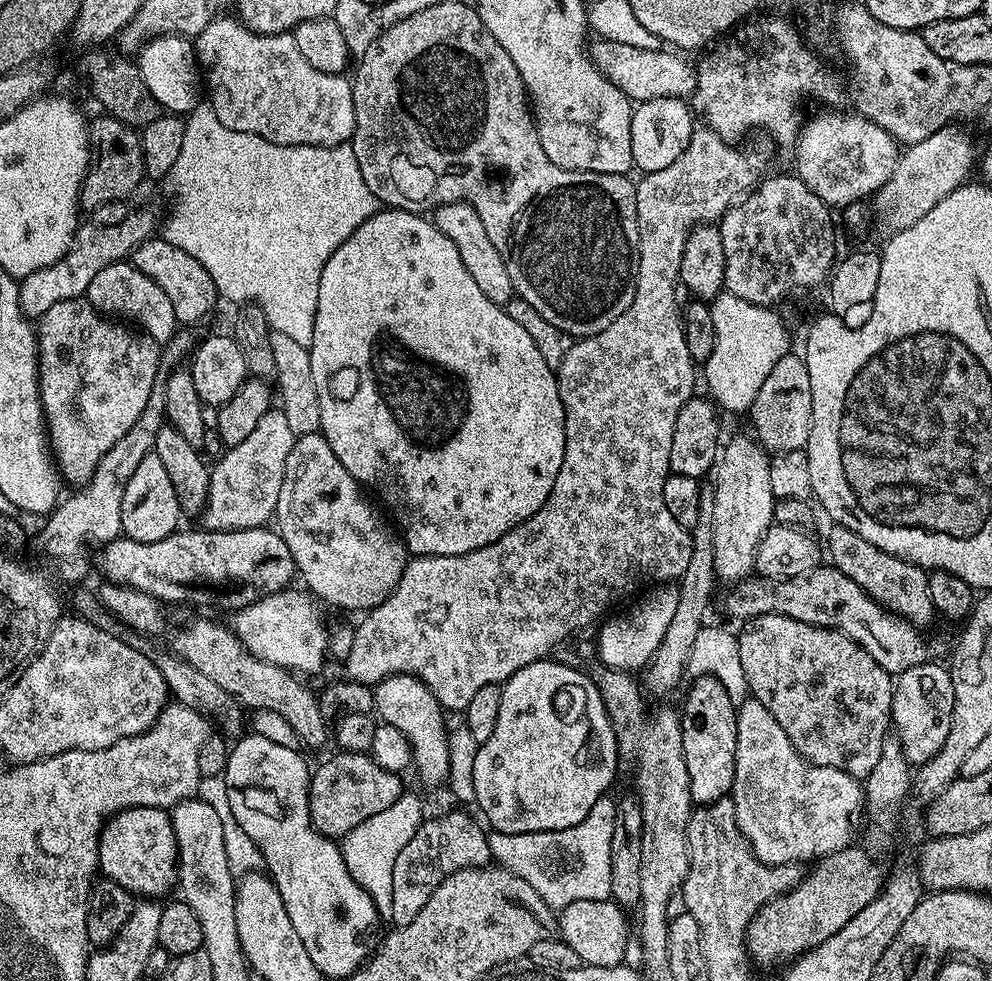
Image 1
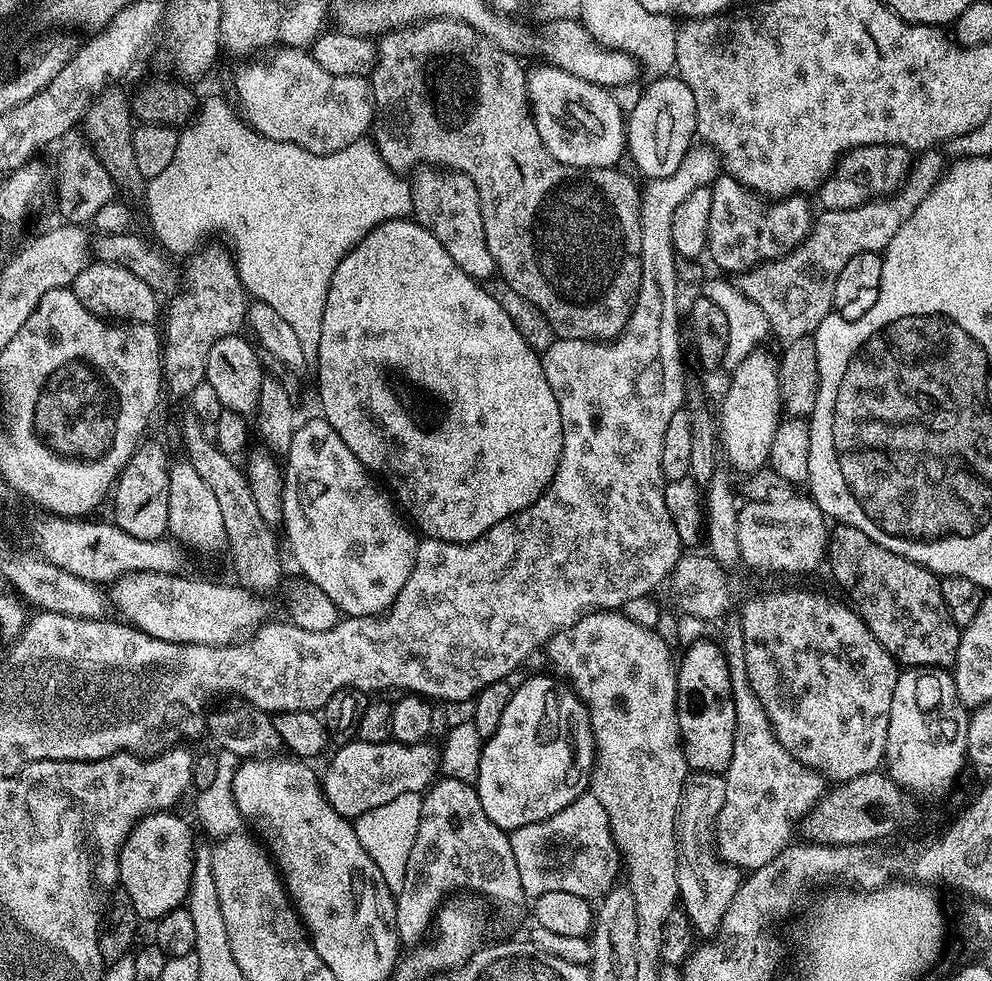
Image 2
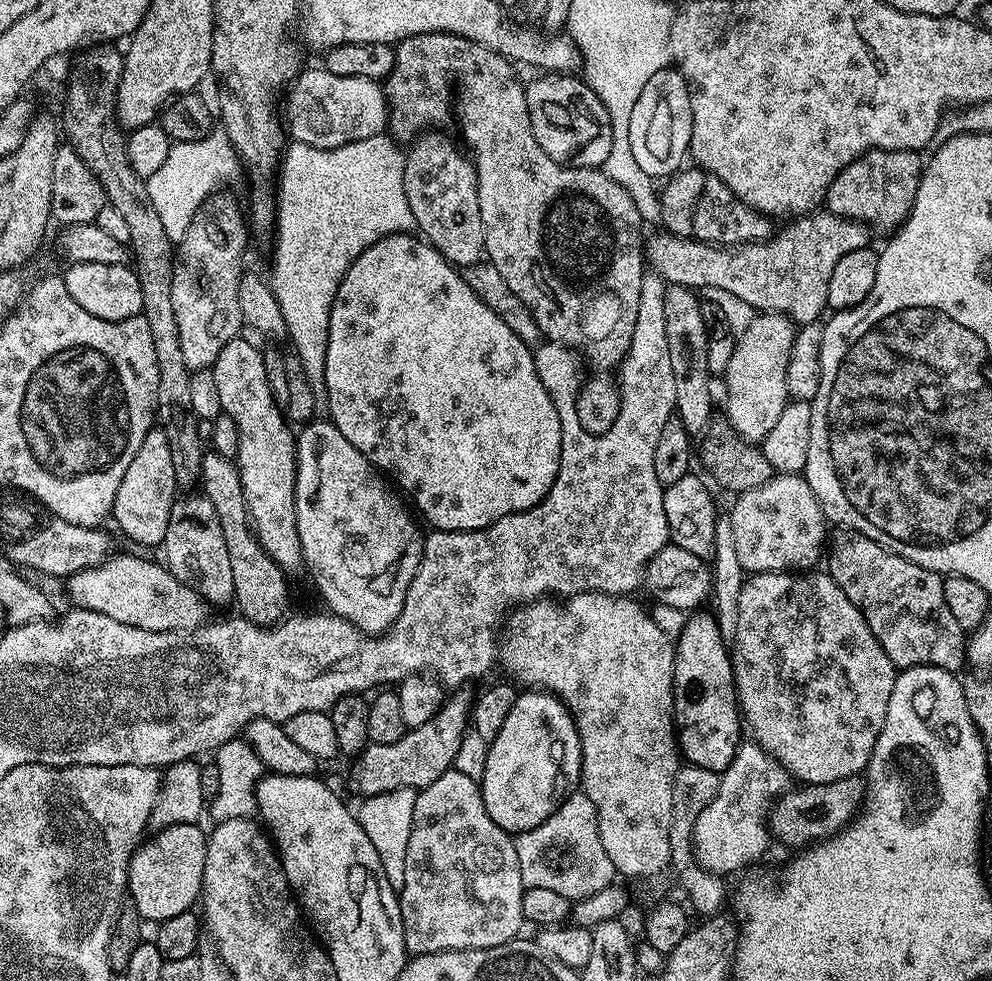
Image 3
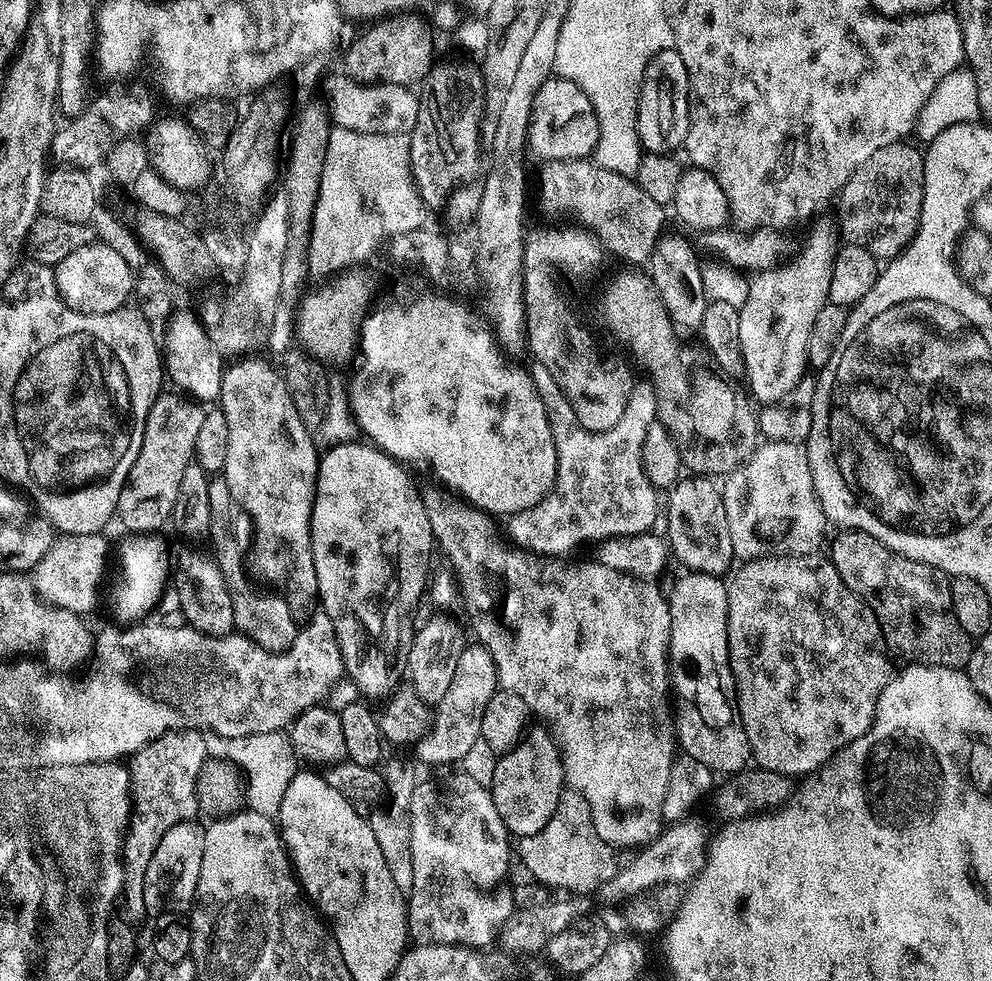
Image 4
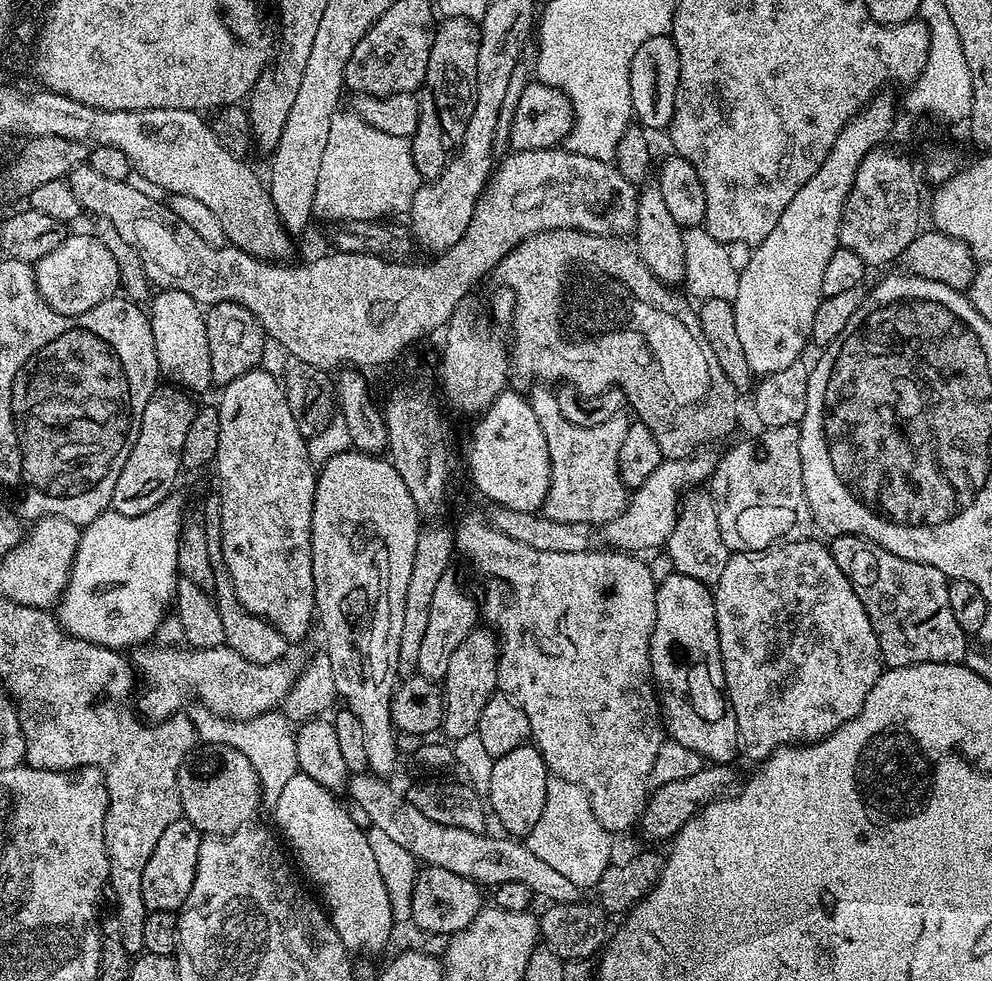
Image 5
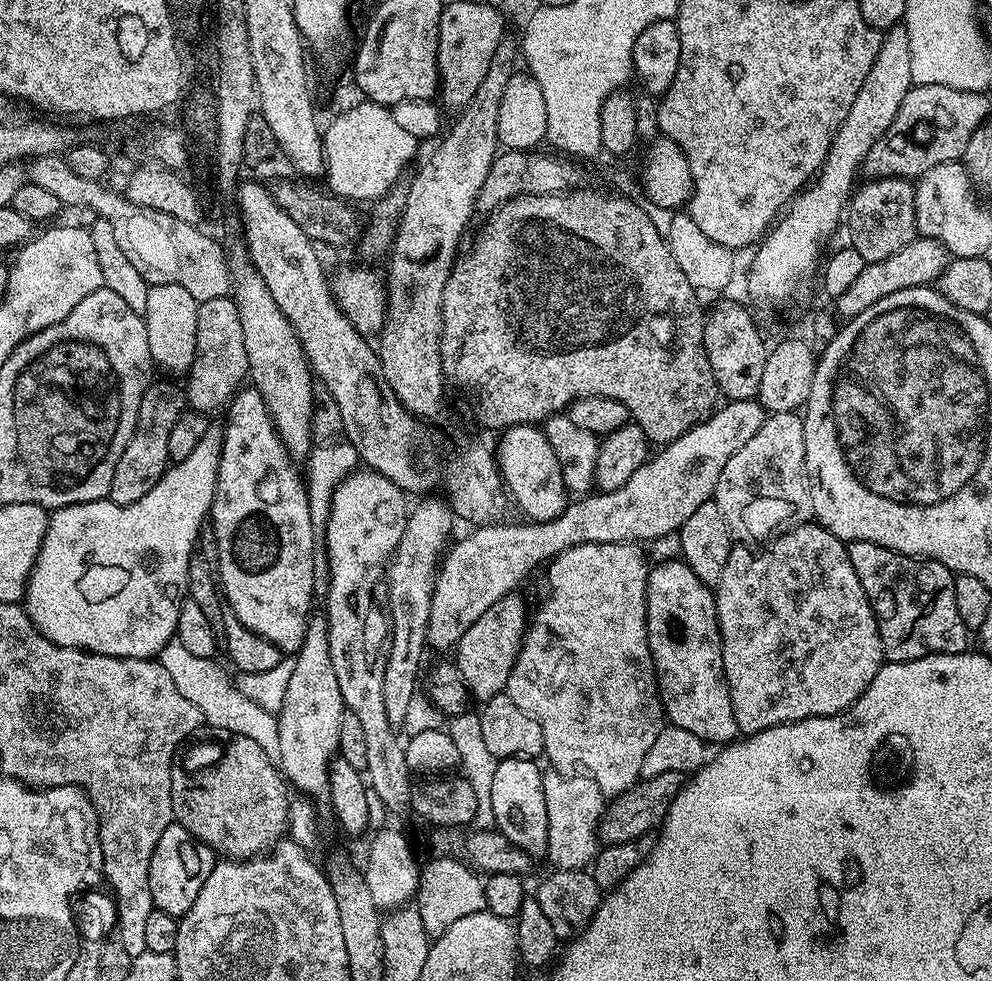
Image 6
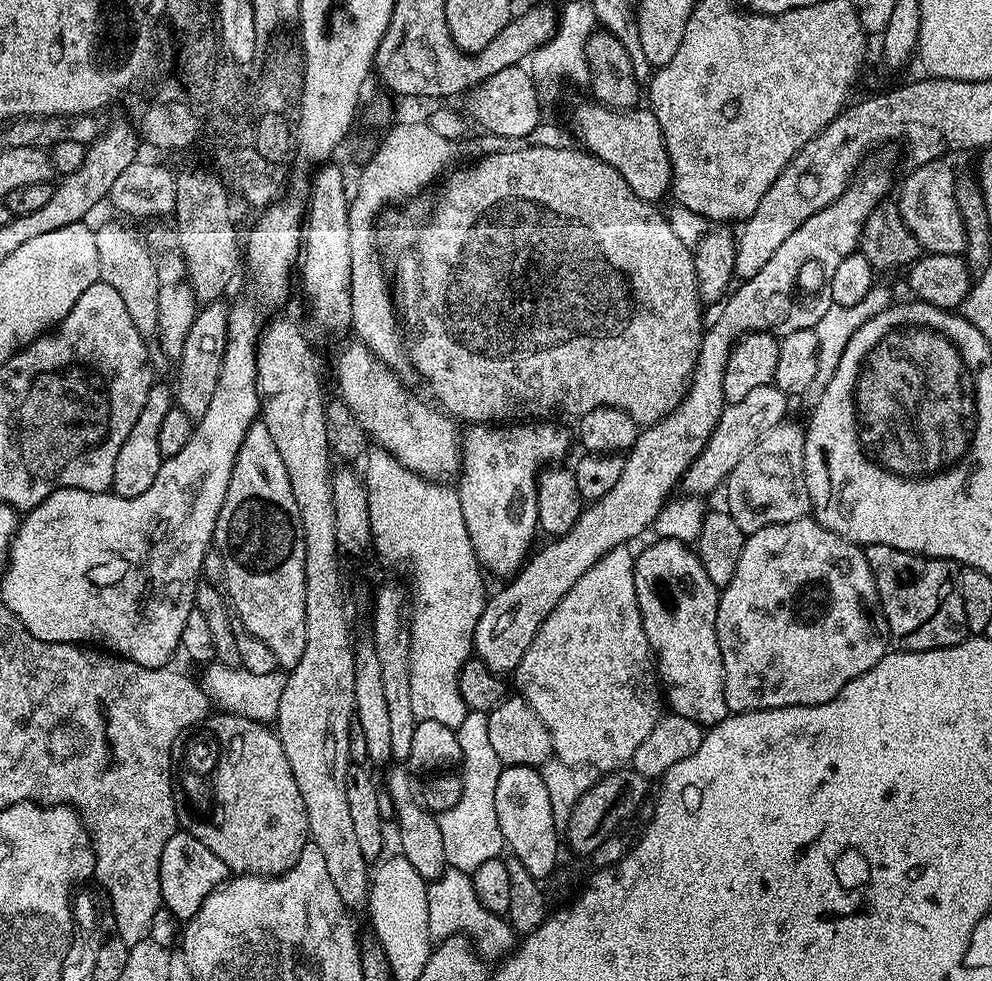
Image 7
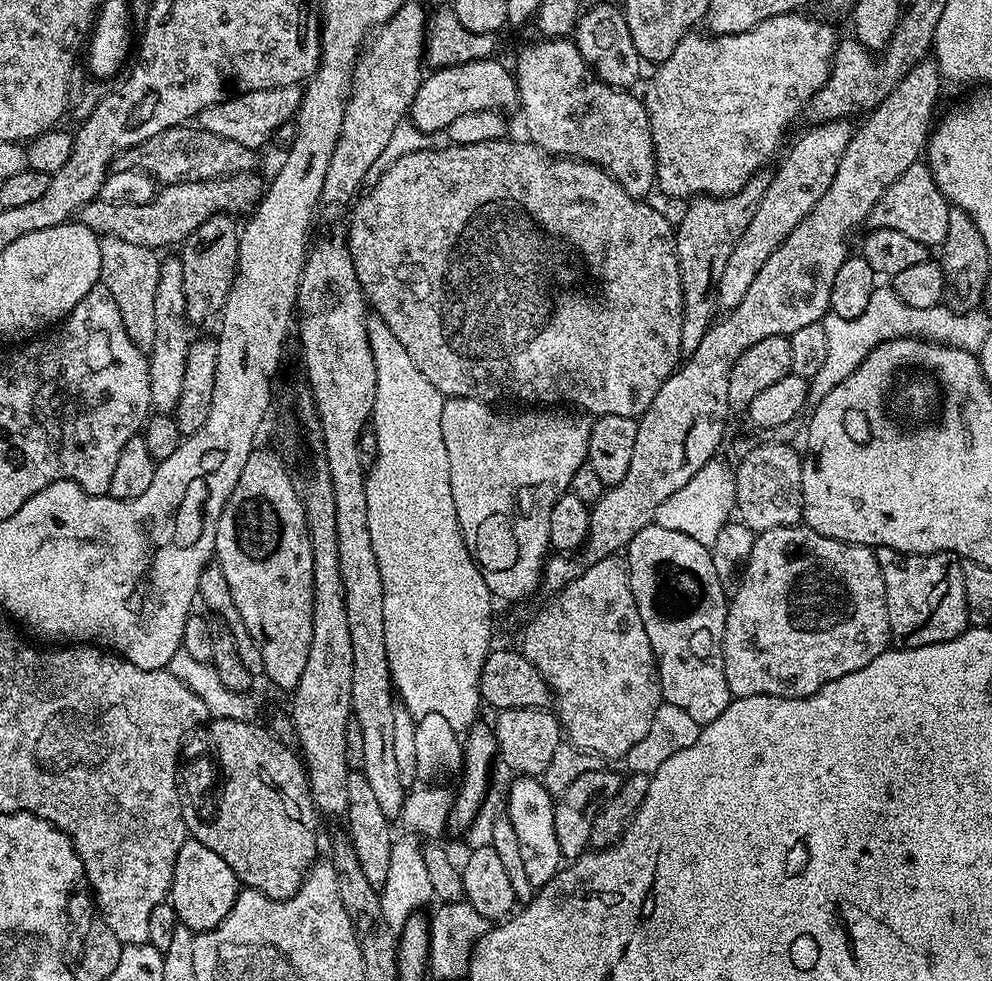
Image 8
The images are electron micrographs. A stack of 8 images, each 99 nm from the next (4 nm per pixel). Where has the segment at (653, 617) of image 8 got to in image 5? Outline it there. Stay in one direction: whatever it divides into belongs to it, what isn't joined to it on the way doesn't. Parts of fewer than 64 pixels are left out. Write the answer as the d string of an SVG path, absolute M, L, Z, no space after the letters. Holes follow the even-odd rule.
M678 571L671 572L667 578L659 581L656 585L656 621L648 641L652 679L658 689L660 710L667 735L682 742L682 746L690 746L690 750L704 757L705 761L731 765L742 745L724 681L713 589L694 578L686 578L686 574Z

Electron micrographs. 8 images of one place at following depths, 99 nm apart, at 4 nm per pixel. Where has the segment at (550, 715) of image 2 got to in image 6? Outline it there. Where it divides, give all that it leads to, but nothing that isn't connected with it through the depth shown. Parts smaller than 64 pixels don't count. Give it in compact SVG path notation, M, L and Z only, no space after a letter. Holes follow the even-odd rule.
M515 756L509 760L501 760L494 773L493 786L490 789L490 802L492 803L493 818L495 820L495 827L498 831L506 837L506 839L514 846L520 848L531 858L537 858L537 856L543 857L548 851L546 846L546 794L542 794L542 778L540 773L542 771L541 765L536 765L537 761L532 758L525 758L522 756Z

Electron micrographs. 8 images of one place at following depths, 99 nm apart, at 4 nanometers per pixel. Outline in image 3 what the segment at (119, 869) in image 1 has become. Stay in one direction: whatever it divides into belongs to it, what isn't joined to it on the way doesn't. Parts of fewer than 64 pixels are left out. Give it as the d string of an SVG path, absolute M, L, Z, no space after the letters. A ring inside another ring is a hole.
M199 823L172 824L153 831L128 861L126 892L145 921L174 918L174 914L189 911L192 903L201 899L208 838L200 827Z

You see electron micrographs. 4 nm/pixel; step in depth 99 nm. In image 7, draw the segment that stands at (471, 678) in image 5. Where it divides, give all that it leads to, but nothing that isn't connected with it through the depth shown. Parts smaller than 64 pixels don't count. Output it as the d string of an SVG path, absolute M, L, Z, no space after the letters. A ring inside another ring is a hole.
M866 168L856 172L845 192L837 200L830 202L830 206L818 210L818 214L810 214L810 218L806 218L806 222L802 222L802 226L798 226L794 230L794 234L790 234L790 238L786 238L786 242L782 242L782 246L778 246L778 250L774 250L770 262L766 262L766 266L762 266L762 270L758 270L758 274L743 281L739 285L741 288L736 293L733 291L723 301L725 304L724 309L720 312L720 317L709 328L707 325L703 329L698 358L692 371L692 378L688 381L687 392L684 393L680 404L670 415L663 416L657 424L647 425L641 431L639 438L632 443L632 447L623 457L624 469L614 490L610 490L610 494L606 494L600 500L589 503L581 511L578 522L565 536L549 539L547 541L549 544L540 553L537 551L535 554L529 555L524 567L505 583L509 583L505 588L500 588L493 596L491 593L487 597L482 610L482 618L478 618L478 626L472 635L472 647L475 659L483 662L489 672L493 674L515 673L526 650L530 650L530 642L534 642L542 622L546 622L550 610L554 610L554 606L558 606L560 599L566 594L570 594L570 586L574 586L574 582L578 582L578 578L582 578L582 574L586 574L586 570L590 570L590 566L594 566L594 562L598 562L610 550L631 545L633 543L631 540L635 536L642 535L644 531L647 533L651 529L652 524L658 518L660 509L669 499L668 491L675 484L677 487L681 483L688 465L696 459L697 452L710 438L714 426L718 426L718 418L726 403L722 394L722 374L733 344L750 332L769 332L771 336L779 338L786 334L794 334L794 330L815 329L816 323L825 314L827 308L833 304L828 287L834 270L838 268L842 258L846 258L859 249L862 226L866 222L866 218L880 203L885 201L887 196L884 195L892 188L892 176L886 169Z

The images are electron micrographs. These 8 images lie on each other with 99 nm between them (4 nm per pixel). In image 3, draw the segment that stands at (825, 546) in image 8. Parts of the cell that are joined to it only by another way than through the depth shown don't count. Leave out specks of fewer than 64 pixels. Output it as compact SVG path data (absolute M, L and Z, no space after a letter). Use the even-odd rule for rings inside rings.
M800 570L793 574L786 572L757 572L745 579L738 594L738 630L736 639L731 641L732 676L736 679L736 698L743 719L752 727L755 743L763 748L789 772L791 777L800 779L804 784L829 784L845 780L851 776L860 776L868 765L868 756L874 750L874 742L878 742L878 734L882 734L882 726L886 722L886 710L890 706L890 694L894 690L894 682L898 669L880 645L880 639L873 634L866 618L850 598L834 582L824 570Z

